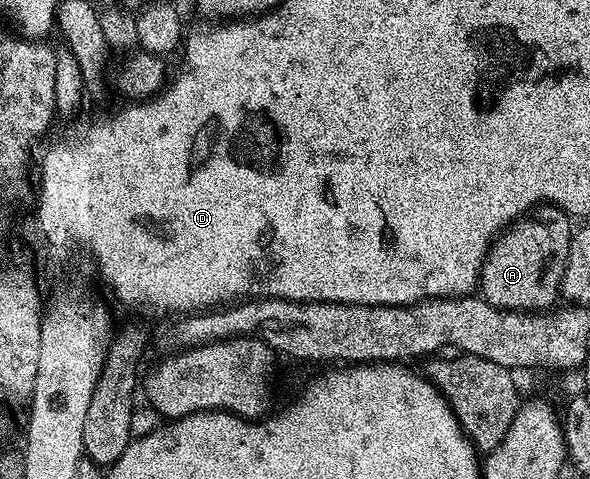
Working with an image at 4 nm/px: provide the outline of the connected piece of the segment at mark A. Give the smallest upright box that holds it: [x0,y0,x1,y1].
[480,206,573,313]

